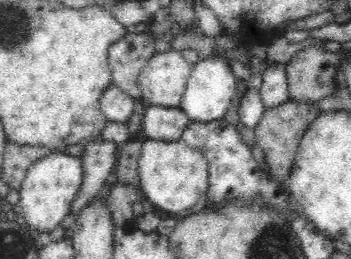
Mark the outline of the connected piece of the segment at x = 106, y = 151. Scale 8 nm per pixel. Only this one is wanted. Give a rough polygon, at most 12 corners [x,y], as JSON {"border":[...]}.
{"border":[[86,142],[82,184],[69,213],[77,214],[114,173],[116,143]]}

